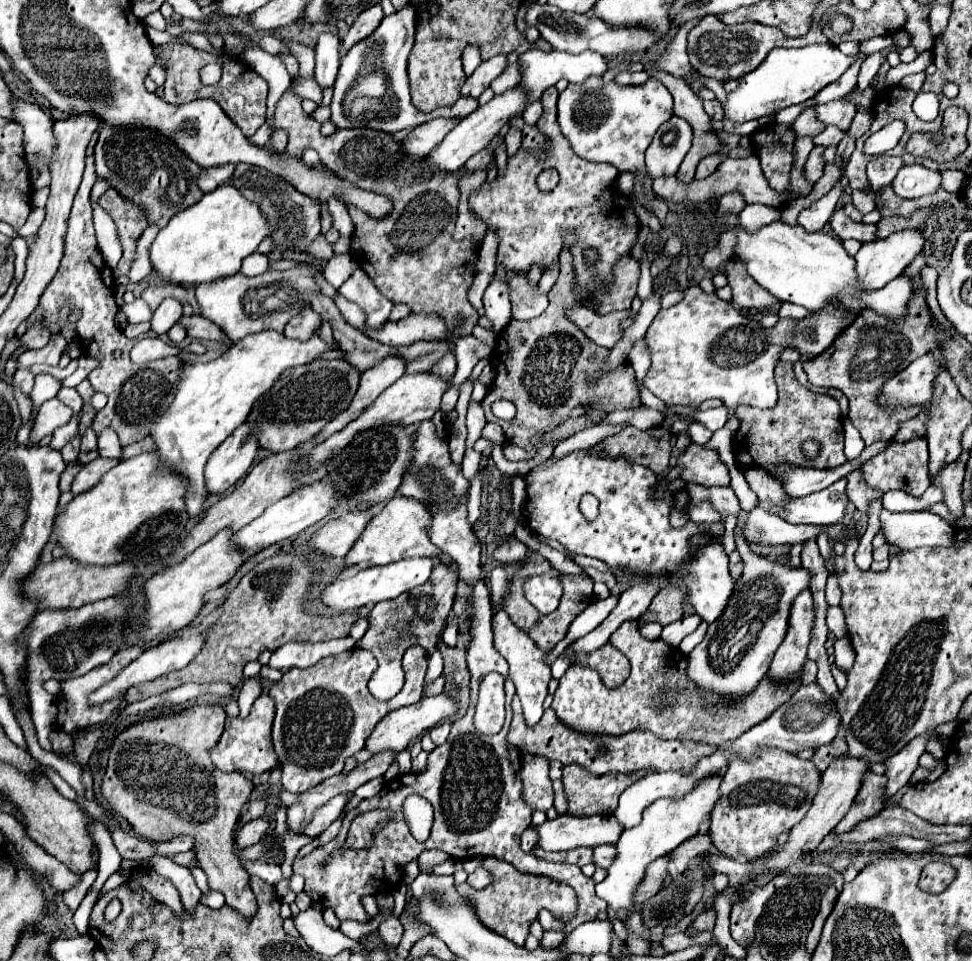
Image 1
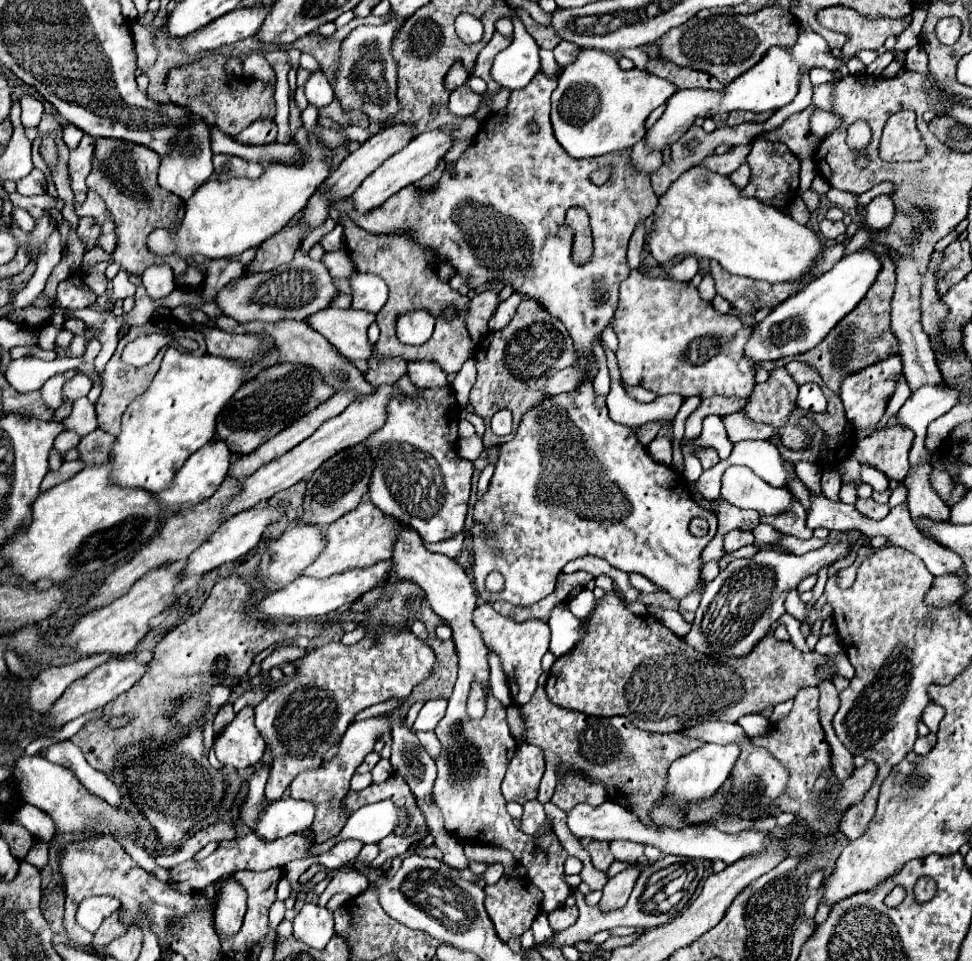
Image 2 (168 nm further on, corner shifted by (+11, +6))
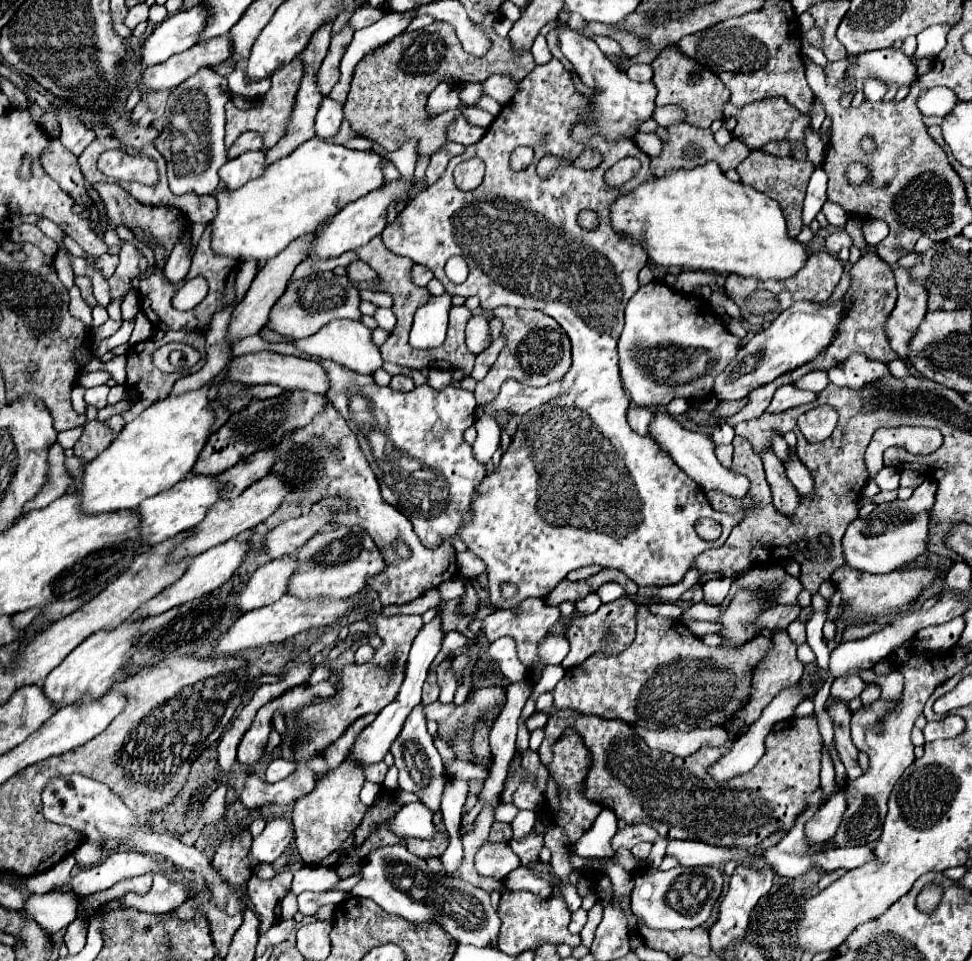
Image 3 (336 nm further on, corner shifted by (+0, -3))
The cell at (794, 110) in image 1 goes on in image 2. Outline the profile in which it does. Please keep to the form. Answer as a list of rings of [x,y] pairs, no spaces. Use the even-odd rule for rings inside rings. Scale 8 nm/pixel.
[[[812,68],[809,77],[813,86],[823,84],[829,80],[840,80],[843,78],[839,71],[830,71],[823,68]]]

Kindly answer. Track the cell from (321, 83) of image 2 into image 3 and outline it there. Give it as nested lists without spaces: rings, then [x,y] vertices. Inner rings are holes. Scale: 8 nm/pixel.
[[[326,97],[316,115],[316,135],[320,139],[334,139],[338,135],[342,121],[344,121],[342,107],[330,97]]]

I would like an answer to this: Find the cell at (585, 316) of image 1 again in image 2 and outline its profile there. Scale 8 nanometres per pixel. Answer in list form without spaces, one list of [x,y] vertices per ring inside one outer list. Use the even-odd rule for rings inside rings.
[[[483,290],[471,300],[467,330],[475,344],[481,340],[479,336],[485,336],[489,332],[487,322],[497,312],[497,306],[499,306],[499,292],[495,290]]]

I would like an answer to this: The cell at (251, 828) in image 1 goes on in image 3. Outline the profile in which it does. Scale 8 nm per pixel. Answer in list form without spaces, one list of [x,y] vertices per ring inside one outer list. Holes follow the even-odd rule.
[[[274,759],[268,769],[266,769],[266,783],[276,783],[280,779],[284,779],[286,775],[294,773],[296,763],[294,761],[286,761],[286,759]]]

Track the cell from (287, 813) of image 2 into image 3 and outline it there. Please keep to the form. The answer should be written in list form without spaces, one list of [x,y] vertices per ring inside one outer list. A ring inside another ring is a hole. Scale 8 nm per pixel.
[[[272,819],[264,831],[252,839],[250,857],[254,863],[274,863],[292,841],[292,825],[286,819]]]

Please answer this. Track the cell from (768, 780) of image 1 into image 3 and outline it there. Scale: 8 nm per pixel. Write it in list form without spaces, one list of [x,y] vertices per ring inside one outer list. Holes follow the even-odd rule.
[[[630,725],[638,737],[646,741],[650,749],[658,749],[664,753],[672,753],[678,757],[692,755],[700,745],[724,745],[728,741],[728,733],[722,727],[696,729],[696,731],[676,731],[676,729],[646,729],[640,725]]]

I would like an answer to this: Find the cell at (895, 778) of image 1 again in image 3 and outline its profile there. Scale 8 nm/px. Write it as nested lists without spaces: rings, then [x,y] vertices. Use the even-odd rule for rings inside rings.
[[[844,791],[832,795],[814,815],[810,821],[806,821],[804,825],[804,835],[808,845],[822,845],[828,839],[834,837],[838,825],[840,825],[840,817],[846,809],[846,801],[844,801]]]

